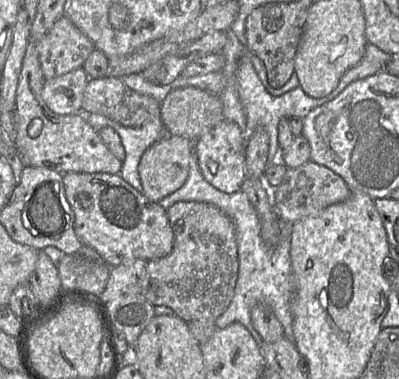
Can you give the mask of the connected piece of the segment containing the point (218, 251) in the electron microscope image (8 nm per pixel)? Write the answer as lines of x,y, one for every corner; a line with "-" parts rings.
176,202
166,213
174,232
173,249
165,257
148,261
142,293
152,305
171,308
185,322
215,323
230,305
238,278
234,224
219,208
204,202

